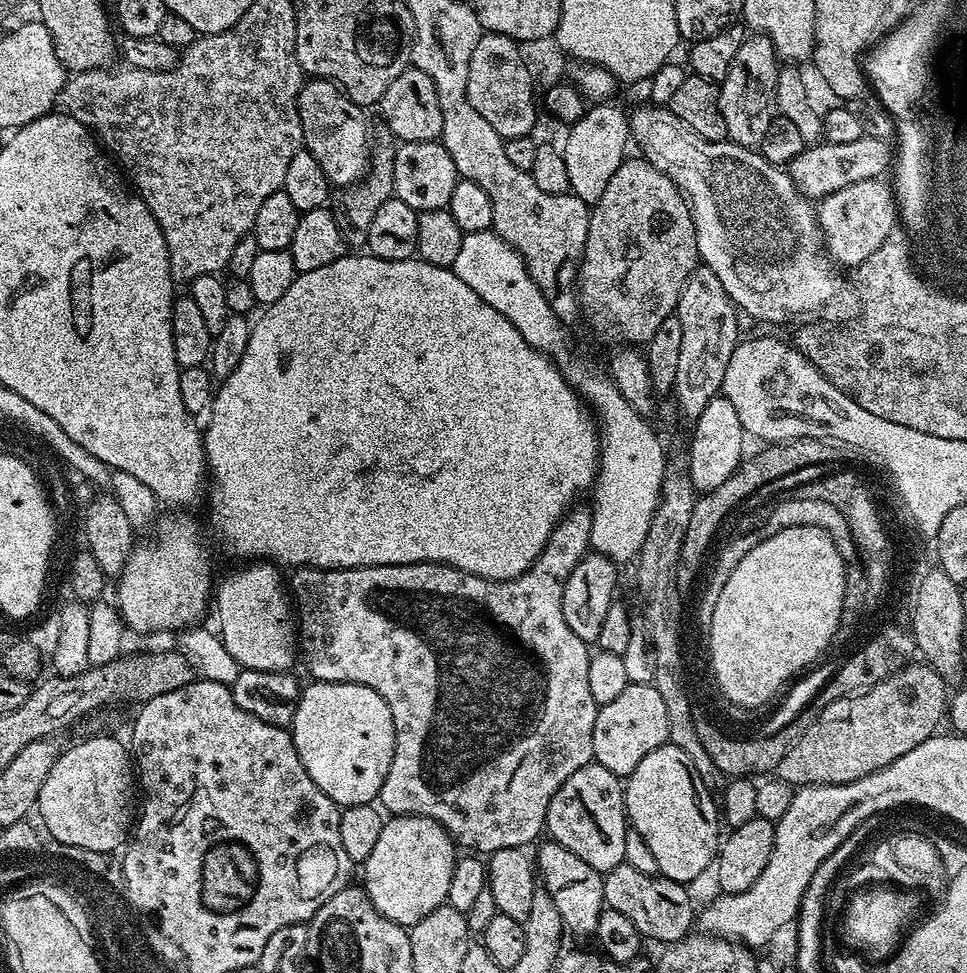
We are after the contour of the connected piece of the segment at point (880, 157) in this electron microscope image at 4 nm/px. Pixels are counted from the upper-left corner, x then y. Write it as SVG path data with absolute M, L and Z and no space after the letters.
M866 134L862 138L858 138L858 142L850 142L849 144L830 144L821 142L805 147L802 154L798 154L798 158L794 158L792 164L787 165L786 171L791 176L796 188L803 196L809 198L823 198L835 191L842 190L843 187L850 186L851 183L862 182L864 179L881 179L889 171L890 165L894 160L894 148L887 139L880 139L871 134Z

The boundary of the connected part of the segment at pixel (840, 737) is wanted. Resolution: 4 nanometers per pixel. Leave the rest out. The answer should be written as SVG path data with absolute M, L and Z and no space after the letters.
M909 662L904 668L898 669L894 675L887 676L882 682L878 682L872 688L865 688L863 692L857 692L855 696L843 696L834 702L830 702L825 708L819 709L816 720L804 731L802 738L798 738L798 742L794 742L794 746L790 746L790 750L786 750L786 758L782 758L782 762L778 762L775 775L781 780L785 780L787 784L793 786L803 786L806 784L845 784L846 782L854 782L858 778L866 778L870 774L874 774L878 770L882 770L886 766L890 766L890 762L894 762L898 758L902 758L902 754L910 754L910 750L914 750L914 746L918 746L922 742L926 742L926 738L937 735L940 719L945 719L946 709L950 704L950 688L946 685L945 677L937 674L932 665L927 662Z

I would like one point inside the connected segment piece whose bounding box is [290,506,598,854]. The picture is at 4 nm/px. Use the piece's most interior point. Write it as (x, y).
(489, 691)

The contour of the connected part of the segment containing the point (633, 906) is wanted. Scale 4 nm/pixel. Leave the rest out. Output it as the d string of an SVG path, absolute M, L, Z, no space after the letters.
M627 863L614 866L614 870L603 873L603 878L605 905L618 910L626 918L630 918L630 922L634 922L634 926L638 926L641 937L648 939L649 936L652 940L661 940L661 945L667 946L693 931L694 908L692 912L692 896L688 893L689 889L677 880L671 880L661 875L644 874Z

